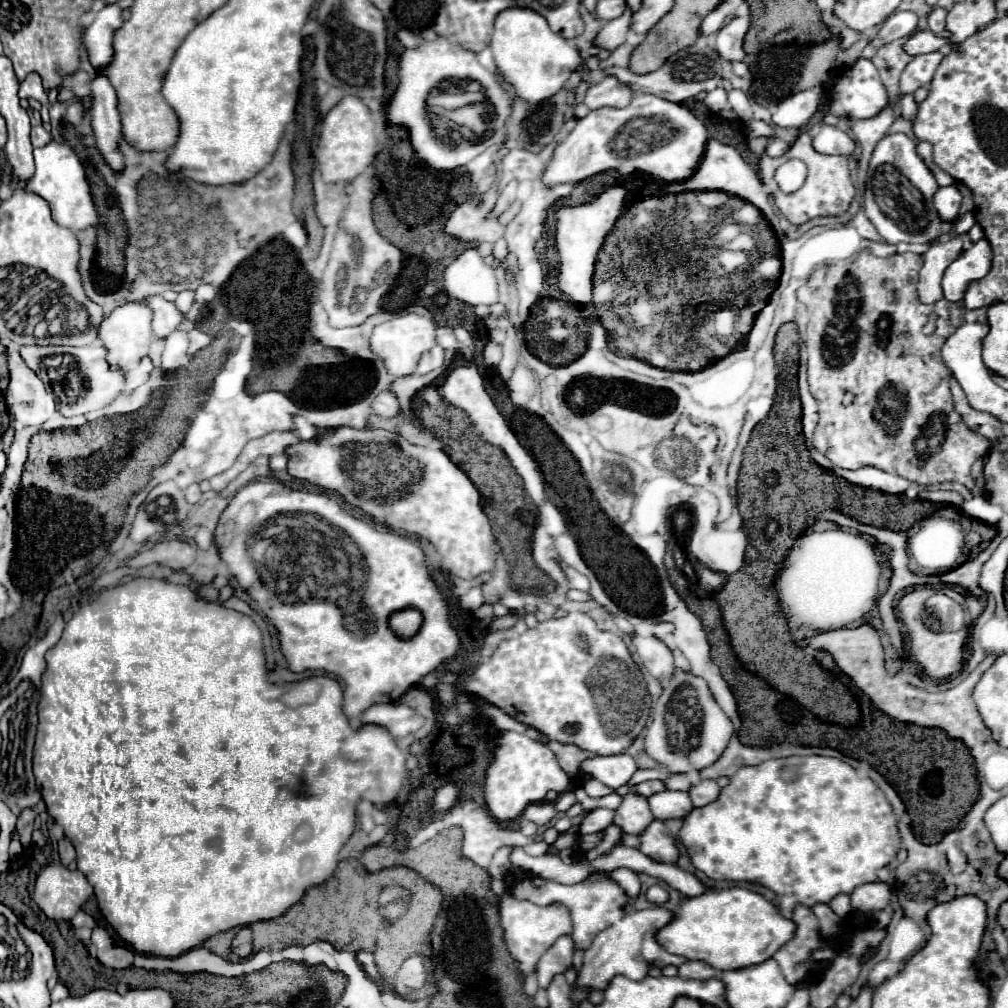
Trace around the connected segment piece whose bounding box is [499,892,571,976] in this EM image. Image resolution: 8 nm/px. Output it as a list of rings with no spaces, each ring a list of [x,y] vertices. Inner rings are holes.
[[[505,892],[499,900],[499,912],[501,912],[501,926],[505,930],[505,946],[509,948],[511,956],[517,960],[521,974],[529,974],[541,954],[563,934],[571,934],[571,918],[565,906],[553,904],[553,906],[537,906],[527,900],[515,898],[511,892]]]

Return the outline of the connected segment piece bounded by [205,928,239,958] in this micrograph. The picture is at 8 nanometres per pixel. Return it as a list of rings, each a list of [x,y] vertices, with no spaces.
[[[231,928],[231,930],[227,930],[227,932],[219,932],[219,934],[211,936],[211,938],[207,938],[205,946],[207,946],[209,950],[225,956],[225,958],[231,958],[231,956],[229,956],[229,952],[231,952],[231,940],[235,938],[237,932],[239,932],[239,928]]]

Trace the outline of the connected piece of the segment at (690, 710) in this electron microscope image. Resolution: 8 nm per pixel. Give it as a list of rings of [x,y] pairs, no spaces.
[[[675,672],[673,678],[663,684],[663,694],[647,726],[645,752],[667,766],[671,774],[703,770],[721,758],[733,732],[731,720],[713,700],[707,682],[687,672]]]

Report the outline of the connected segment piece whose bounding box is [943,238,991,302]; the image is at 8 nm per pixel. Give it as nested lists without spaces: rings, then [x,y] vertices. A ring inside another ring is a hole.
[[[983,238],[969,250],[963,250],[963,254],[945,270],[943,276],[945,298],[951,302],[963,300],[967,286],[979,278],[985,278],[987,270],[991,270],[991,246]]]

